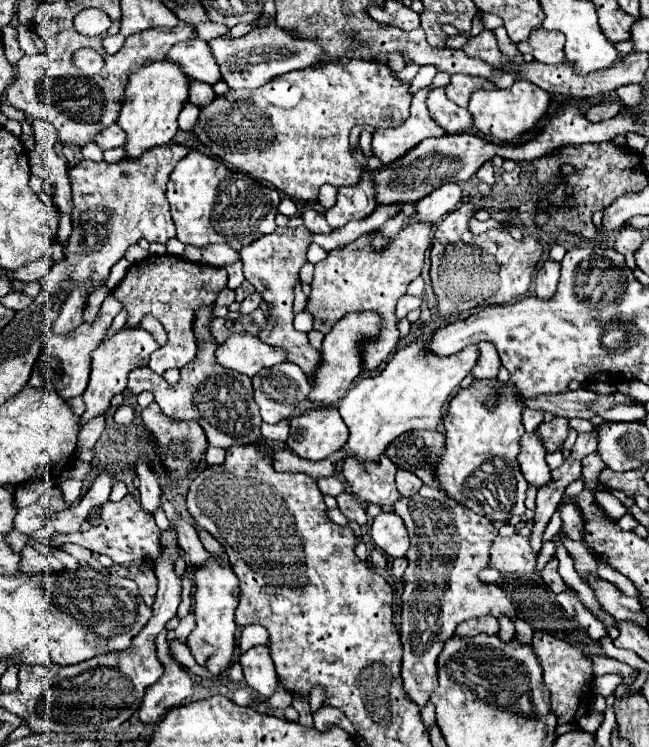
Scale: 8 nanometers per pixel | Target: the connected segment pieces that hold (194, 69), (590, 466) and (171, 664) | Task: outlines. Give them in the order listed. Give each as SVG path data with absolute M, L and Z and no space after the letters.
M202 39L176 43L170 49L166 59L182 65L184 73L190 79L206 81L210 85L216 85L218 81L222 81L220 79L220 67L216 65L216 59L212 57L212 51L208 49L208 43L202 41Z
M592 453L582 461L582 481L584 481L584 489L592 489L592 493L596 493L598 487L598 473L600 469L604 469L606 465L600 463L598 455Z
M163 629L156 637L158 657L164 663L164 675L148 687L142 705L140 705L140 721L142 723L158 723L164 715L174 709L176 705L184 703L192 697L192 679L190 675L170 657L168 643L166 643L167 629Z

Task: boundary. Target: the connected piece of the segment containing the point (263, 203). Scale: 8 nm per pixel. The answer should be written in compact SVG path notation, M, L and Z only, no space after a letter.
M192 149L182 161L178 161L176 169L170 175L166 197L170 201L172 219L176 223L176 237L188 245L208 245L208 243L230 243L232 249L240 251L244 245L252 243L264 233L272 233L276 229L274 217L278 213L280 193L264 183L256 183L242 171L230 171L222 161L208 157L196 149Z

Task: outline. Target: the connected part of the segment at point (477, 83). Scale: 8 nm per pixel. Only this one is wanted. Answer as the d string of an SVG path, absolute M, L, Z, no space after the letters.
M452 75L450 85L446 87L446 95L450 101L454 101L460 107L468 105L470 95L476 89L492 89L494 85L488 79L482 77L472 77L472 75Z

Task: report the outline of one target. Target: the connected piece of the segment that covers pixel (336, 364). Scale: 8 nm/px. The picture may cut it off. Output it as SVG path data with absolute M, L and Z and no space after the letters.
M360 311L360 313L350 313L348 317L342 317L322 341L322 365L316 371L316 375L310 379L312 393L308 399L314 401L316 405L326 405L326 407L340 401L344 397L344 393L348 393L348 389L352 387L356 377L362 373L364 361L360 357L360 345L364 345L364 341L368 341L368 337L376 337L376 333L380 333L380 315L378 313Z

